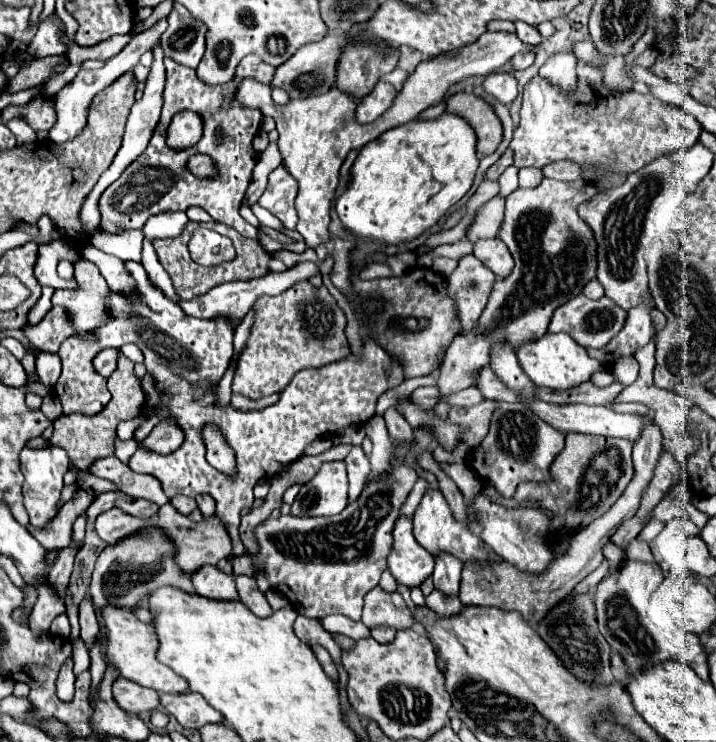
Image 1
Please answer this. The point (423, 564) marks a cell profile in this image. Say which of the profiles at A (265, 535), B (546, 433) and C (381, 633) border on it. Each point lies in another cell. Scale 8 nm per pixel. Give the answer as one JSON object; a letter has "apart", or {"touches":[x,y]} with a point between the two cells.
{"A":{"touches":[392,543]},"B":"apart","C":"apart"}

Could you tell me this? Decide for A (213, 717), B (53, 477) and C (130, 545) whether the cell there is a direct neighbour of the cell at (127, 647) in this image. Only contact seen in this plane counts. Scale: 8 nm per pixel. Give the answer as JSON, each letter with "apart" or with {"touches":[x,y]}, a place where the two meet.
{"A":{"touches":[174,694]},"B":"apart","C":{"touches":[104,627]}}

